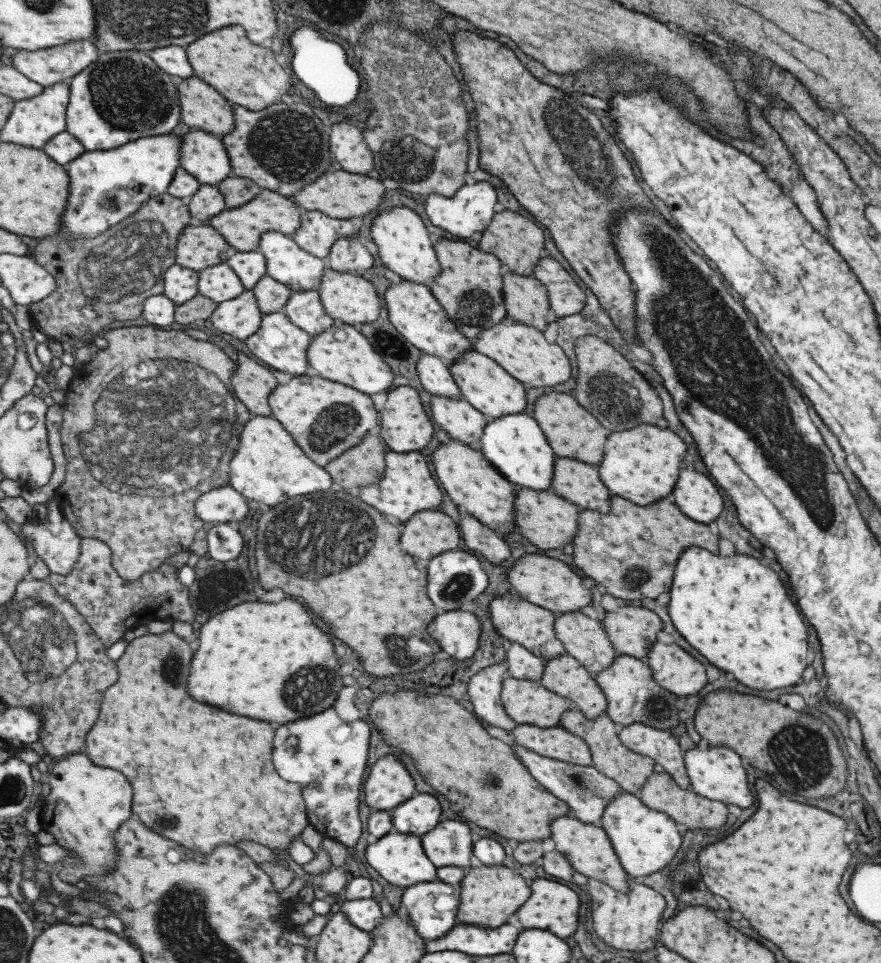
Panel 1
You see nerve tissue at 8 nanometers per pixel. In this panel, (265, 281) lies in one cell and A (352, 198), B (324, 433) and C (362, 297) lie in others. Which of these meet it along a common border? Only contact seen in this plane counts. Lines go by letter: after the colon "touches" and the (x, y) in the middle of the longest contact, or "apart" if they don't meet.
A: apart
B: apart
C: apart

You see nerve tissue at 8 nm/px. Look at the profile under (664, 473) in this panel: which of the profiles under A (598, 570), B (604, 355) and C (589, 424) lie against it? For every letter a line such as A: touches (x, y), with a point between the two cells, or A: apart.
A: touches (635, 503)
B: touches (632, 427)
C: touches (602, 450)

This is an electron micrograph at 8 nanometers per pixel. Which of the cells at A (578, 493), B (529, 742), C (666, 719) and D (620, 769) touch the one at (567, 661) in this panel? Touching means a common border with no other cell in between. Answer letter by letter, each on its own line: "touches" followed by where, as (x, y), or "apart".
A: apart
B: apart
C: touches (602, 693)
D: touches (584, 716)

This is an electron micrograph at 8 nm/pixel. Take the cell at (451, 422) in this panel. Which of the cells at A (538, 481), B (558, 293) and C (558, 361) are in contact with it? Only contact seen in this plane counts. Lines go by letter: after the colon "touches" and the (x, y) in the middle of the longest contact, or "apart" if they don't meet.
A: touches (481, 434)
B: apart
C: apart

